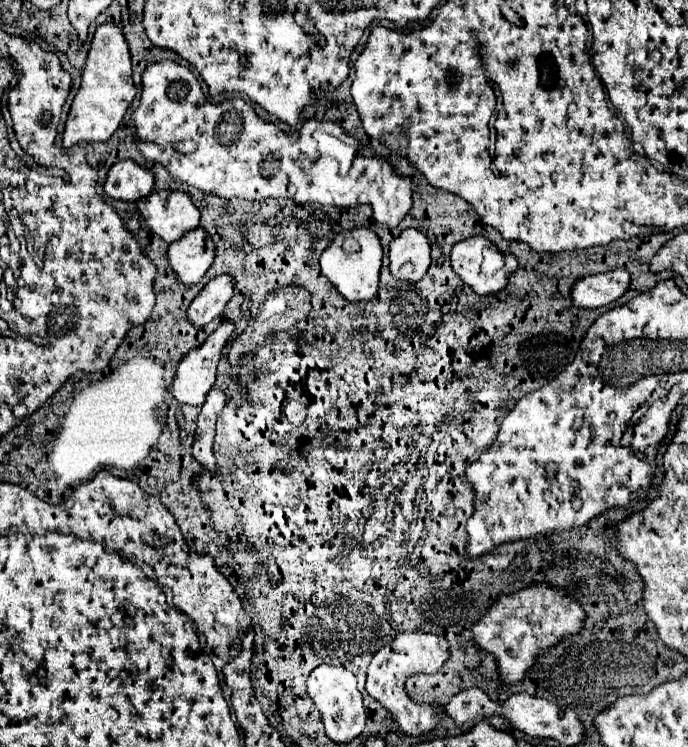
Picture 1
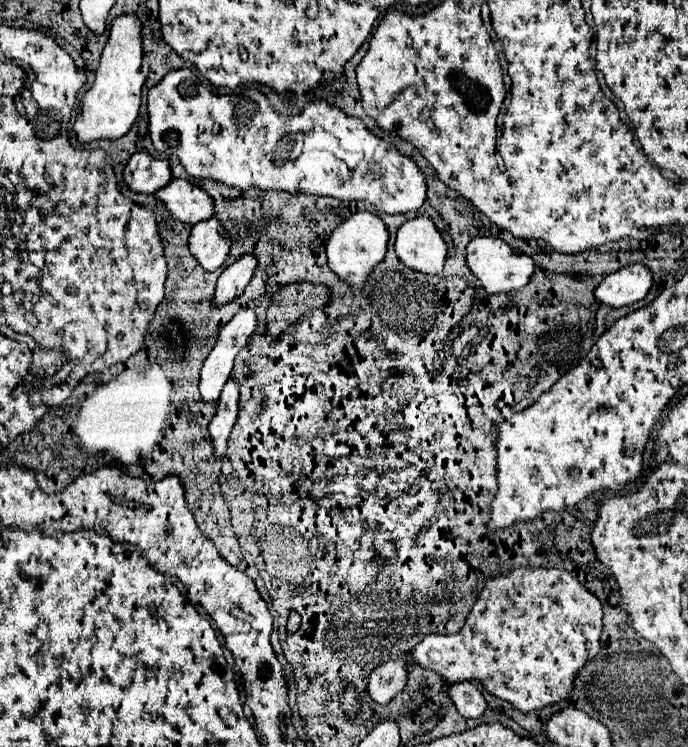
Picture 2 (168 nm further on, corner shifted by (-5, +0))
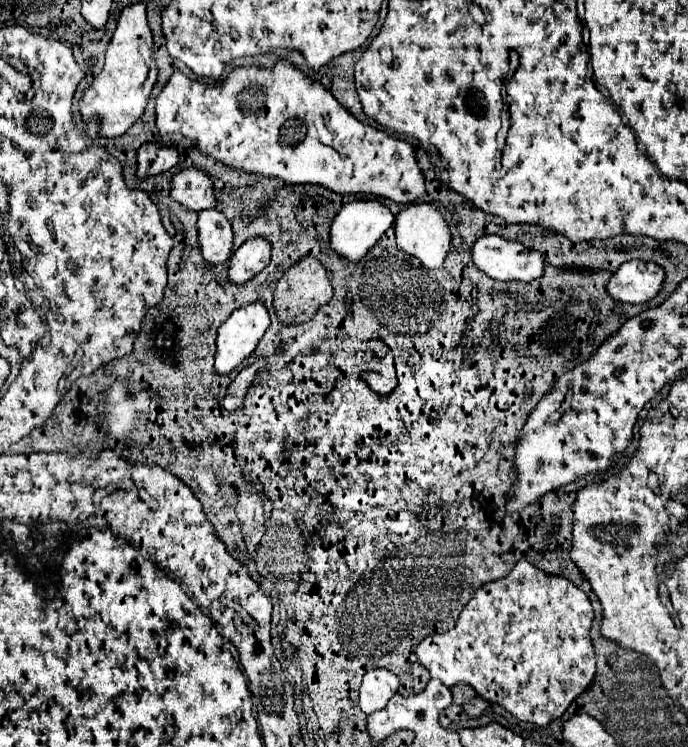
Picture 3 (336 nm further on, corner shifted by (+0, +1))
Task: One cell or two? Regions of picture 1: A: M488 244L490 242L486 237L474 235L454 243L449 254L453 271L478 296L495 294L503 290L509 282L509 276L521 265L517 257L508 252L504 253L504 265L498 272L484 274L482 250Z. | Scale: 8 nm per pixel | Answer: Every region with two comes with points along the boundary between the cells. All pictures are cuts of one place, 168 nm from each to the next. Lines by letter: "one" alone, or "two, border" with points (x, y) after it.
A: one

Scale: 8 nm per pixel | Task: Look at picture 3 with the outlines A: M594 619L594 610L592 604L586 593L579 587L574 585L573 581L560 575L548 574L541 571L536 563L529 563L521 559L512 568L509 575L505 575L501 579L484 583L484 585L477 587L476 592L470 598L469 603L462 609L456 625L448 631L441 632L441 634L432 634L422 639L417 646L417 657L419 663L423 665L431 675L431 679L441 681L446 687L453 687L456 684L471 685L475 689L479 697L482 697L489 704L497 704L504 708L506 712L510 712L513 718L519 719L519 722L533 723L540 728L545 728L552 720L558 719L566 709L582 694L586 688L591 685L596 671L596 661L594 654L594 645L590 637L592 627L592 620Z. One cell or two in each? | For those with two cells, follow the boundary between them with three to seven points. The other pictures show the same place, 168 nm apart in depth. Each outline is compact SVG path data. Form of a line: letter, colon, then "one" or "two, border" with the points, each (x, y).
A: one

